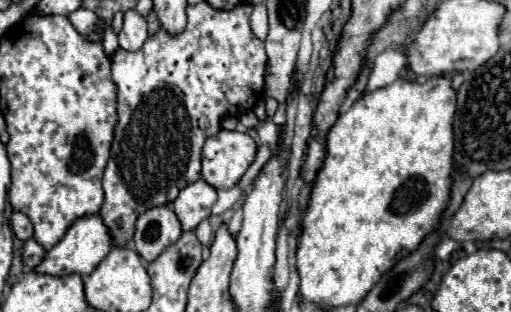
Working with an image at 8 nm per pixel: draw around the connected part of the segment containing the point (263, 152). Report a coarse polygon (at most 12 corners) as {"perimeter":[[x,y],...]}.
{"perimeter":[[271,145],[259,147],[249,171],[237,183],[247,185],[257,177],[259,169],[271,157]]}

